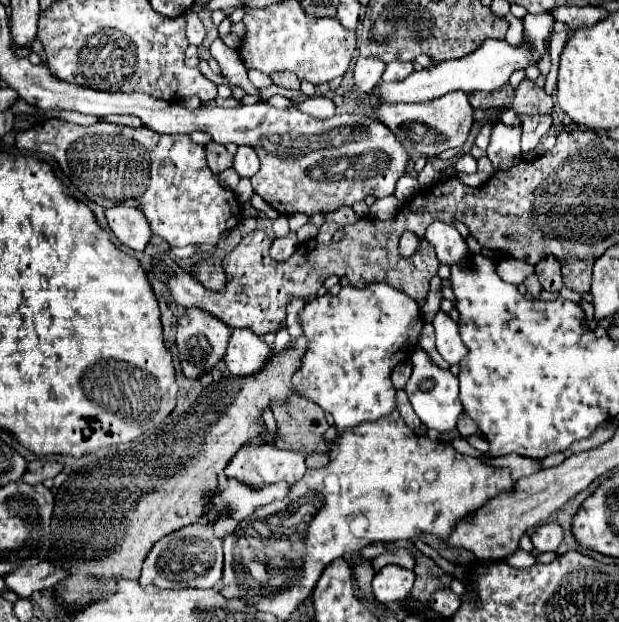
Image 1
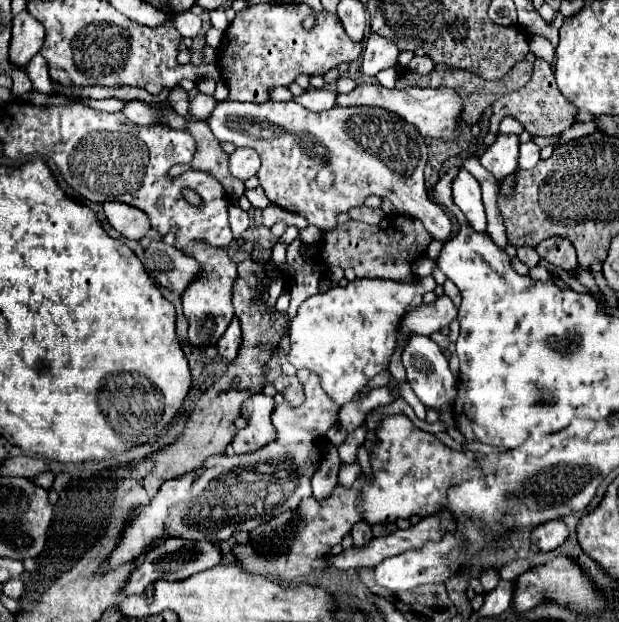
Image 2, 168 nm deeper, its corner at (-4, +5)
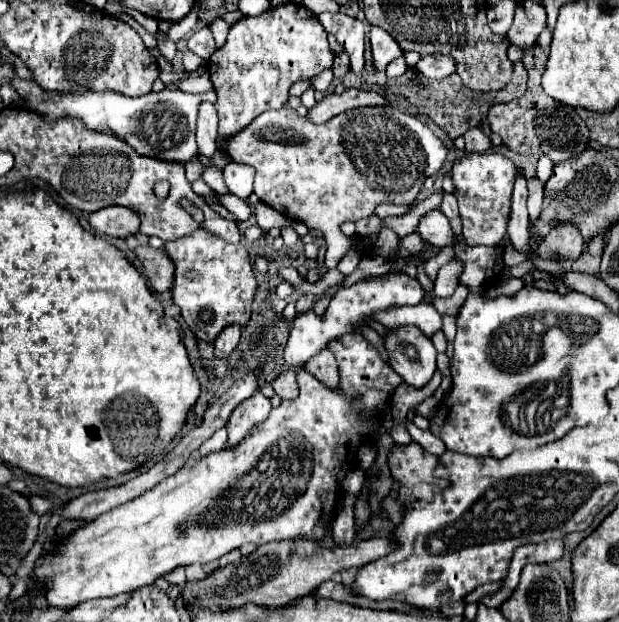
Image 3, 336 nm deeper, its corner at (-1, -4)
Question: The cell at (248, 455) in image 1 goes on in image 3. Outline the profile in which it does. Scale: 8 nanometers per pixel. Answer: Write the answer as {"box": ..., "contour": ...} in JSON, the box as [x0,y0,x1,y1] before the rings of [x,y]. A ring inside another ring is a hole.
{"box":[227,393,271,445],"contour":[[[255,393],[253,397],[245,399],[229,417],[227,431],[229,431],[229,445],[237,445],[245,435],[261,423],[271,411],[271,401],[263,393]]]}

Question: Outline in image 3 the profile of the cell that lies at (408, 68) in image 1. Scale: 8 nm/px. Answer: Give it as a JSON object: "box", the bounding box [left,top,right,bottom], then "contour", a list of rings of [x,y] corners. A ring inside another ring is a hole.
{"box":[415,55,455,79],"contour":[[[427,55],[415,65],[415,69],[429,79],[445,79],[455,73],[455,63],[449,55]]]}

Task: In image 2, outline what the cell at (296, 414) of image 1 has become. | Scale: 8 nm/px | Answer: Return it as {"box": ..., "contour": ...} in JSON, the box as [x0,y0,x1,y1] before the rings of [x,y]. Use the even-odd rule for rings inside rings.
{"box":[274,376,304,406],"contour":[[[280,376],[274,380],[276,392],[284,396],[284,400],[292,406],[300,406],[304,402],[304,390],[296,376]]]}

